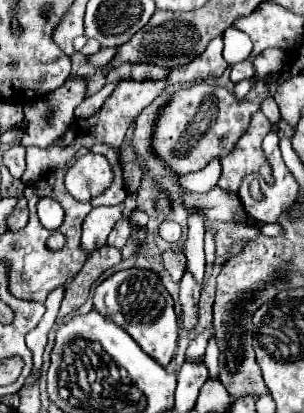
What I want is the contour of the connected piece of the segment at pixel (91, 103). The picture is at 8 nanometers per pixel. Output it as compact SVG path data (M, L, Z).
M110 82L110 84L106 84L100 92L88 96L88 98L74 110L74 116L76 116L76 118L88 118L90 114L96 114L96 112L100 110L100 106L104 104L104 100L112 94L114 86L116 86L116 82Z

